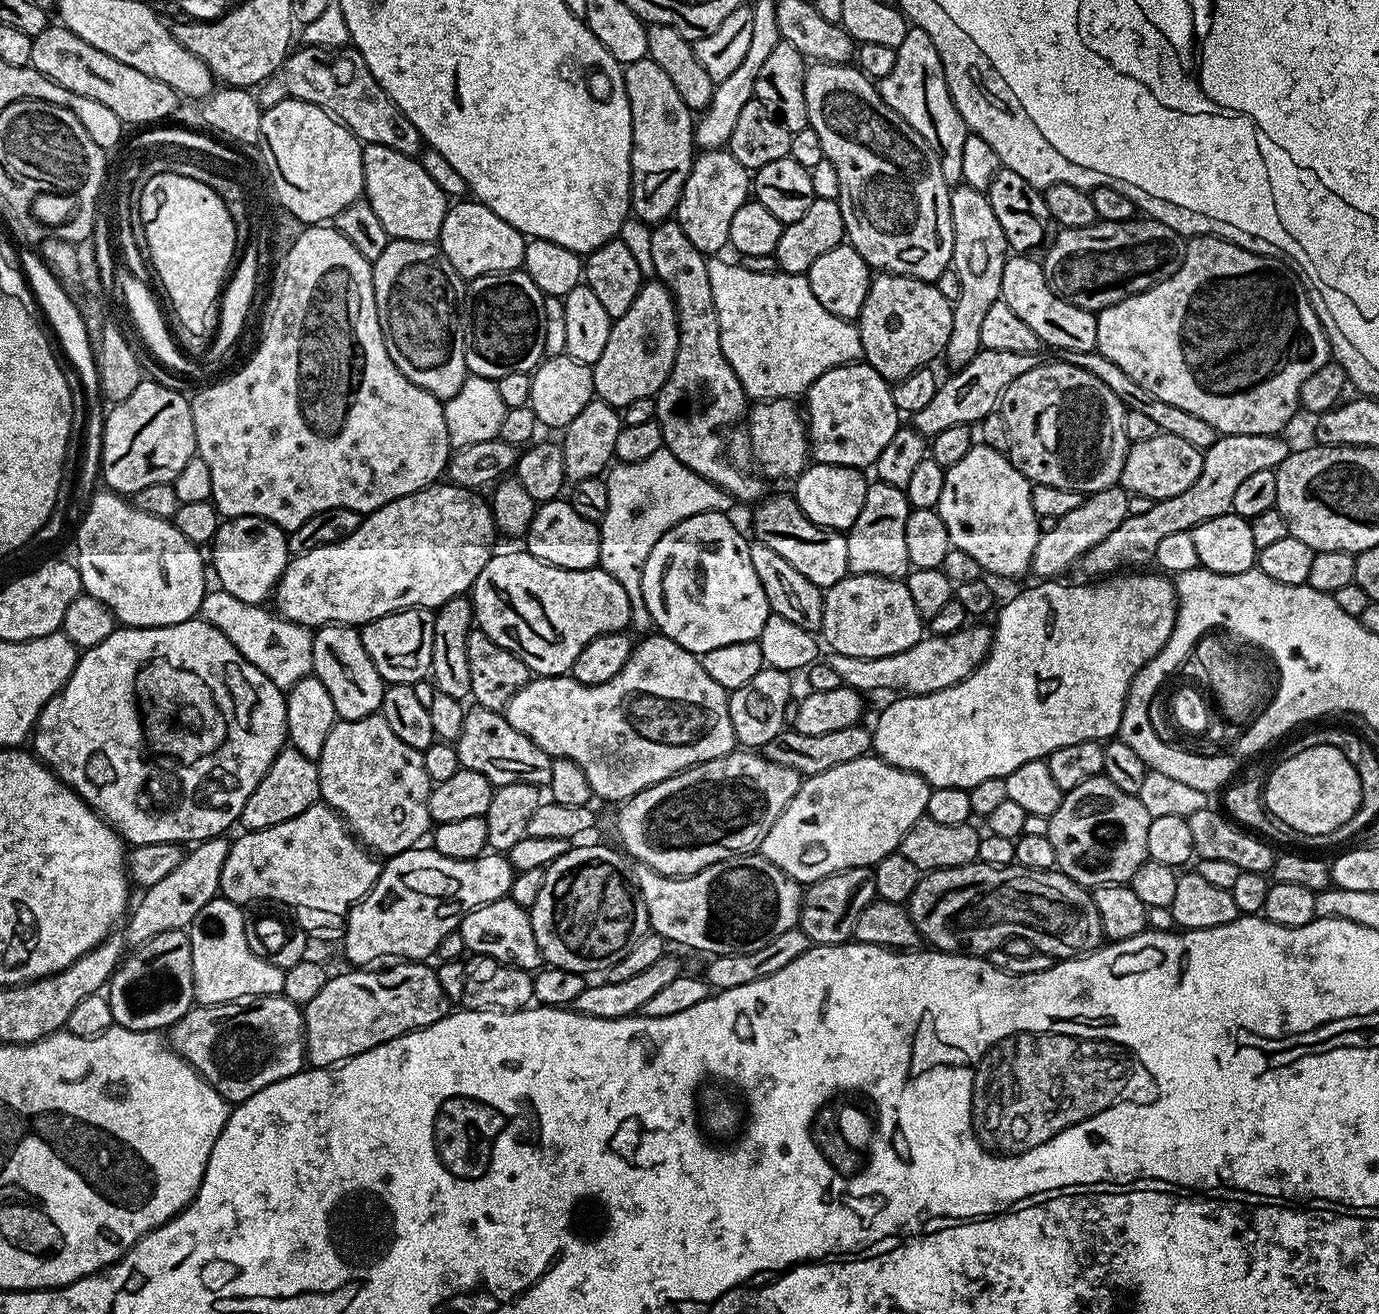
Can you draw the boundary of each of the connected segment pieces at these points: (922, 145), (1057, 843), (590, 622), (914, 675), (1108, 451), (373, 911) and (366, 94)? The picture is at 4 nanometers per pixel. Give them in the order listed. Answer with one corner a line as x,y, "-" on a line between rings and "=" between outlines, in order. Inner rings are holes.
813,63
804,73
804,93
808,127
818,134
824,159
838,170
839,201
847,243
862,254
873,270
936,281
951,265
954,250
950,186
946,178
942,178
940,157
910,122
886,106
879,87
855,66
=
1102,774
1090,778
1065,792
1058,810
1048,817
1048,837
1054,846
1056,868
1089,890
1101,884
1128,884
1134,878
1134,870
1148,859
1146,833
1151,821
1152,815
1142,806
1139,796
1118,790
=
520,550
520,552
497,551
493,554
490,562
486,562
486,566
482,566
482,574
478,574
478,578
472,583
470,599
475,627
479,631
485,632
495,644
502,646
502,650
510,650
510,654
522,658
522,662
526,662
529,673
535,674
537,677
563,676
571,673
574,658
578,658
578,654
582,654
582,650
586,650
586,646
590,646
590,642
594,642
594,638
605,636
611,632
624,632
632,622
632,607
626,590
622,590
618,581
610,574
606,574
603,568
597,566
586,570
566,570
553,564
547,564
545,560
534,558
527,550
=
965,626
949,636
925,635
910,650
902,654
890,654
886,658
850,658
846,654
832,652
828,663
838,674
841,685
853,688
855,692
884,692
887,688
897,688
897,693
925,696
943,688
954,686
972,675
972,671
987,658
992,649
993,629
=
1060,358
1053,364
1038,362
1034,370
1026,370
1022,378
1014,378
1000,395
998,411
1008,431
1007,458
1027,480
1042,486
1058,486
1058,490
1074,490
1091,494
1119,485
1122,466
1130,441
1126,438
1123,402
1102,382
1086,370
=
417,846
397,856
389,856
381,867
378,883
348,911
344,946
342,942
343,955
344,952
348,955
352,963
349,965
352,966
368,966
371,960
380,960
383,956
399,958
404,962
427,961
428,955
431,957
435,953
442,938
459,929
466,914
483,904
505,899
511,893
513,875
512,864
504,854
485,854
474,860
455,860
446,858
431,846
=
300,46
284,61
282,79
287,95
293,100
317,104
331,112
364,144
381,144
398,150
398,154
419,157
422,152
420,131
398,110
386,90
378,86
366,58
351,46
342,48
314,48

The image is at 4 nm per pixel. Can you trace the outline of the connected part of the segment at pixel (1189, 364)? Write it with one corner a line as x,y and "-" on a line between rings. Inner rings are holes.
1194,236
1186,243
1186,258
1182,258
1182,266
1172,276
1153,284
1144,292
1127,296
1122,302
1114,302
1114,306
1106,306
1096,313
1098,338
1096,351
1101,352
1122,374
1134,378
1142,390
1146,390
1154,398
1162,402
1170,402
1170,406
1178,406
1178,410
1186,410
1186,414
1195,414
1202,418
1202,422
1210,422
1217,433
1233,436
1234,434
1266,434
1275,436
1283,433
1284,427
1292,420
1292,415
1300,408
1300,391
1306,378
1314,374
1323,364
1329,363
1330,345
1328,336
1320,324
1318,314
1310,302
1303,284
1297,273
1283,260
1276,260
1272,256
1263,256
1257,252
1246,250
1242,246
1233,244
1230,240
1223,240
1220,236

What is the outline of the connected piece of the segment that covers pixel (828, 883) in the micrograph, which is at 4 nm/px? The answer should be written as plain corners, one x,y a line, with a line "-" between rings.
848,868
844,872
835,872
821,880
813,880
804,892
804,903
800,906
799,928
813,945
846,944
853,939
852,931
858,922
858,914
866,910
866,906
877,899
872,868

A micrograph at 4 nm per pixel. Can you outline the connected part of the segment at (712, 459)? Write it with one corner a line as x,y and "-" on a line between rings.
675,219
663,220
650,231
650,258
652,259
652,272
655,279
668,289
672,300
676,303
676,329
678,330
678,350
674,358
674,366
660,387
654,399
656,402
656,421
660,424
664,447
682,462
694,474
714,482
722,490
731,494
733,501
752,500
756,502
765,495
765,481
759,475
747,472
736,464
731,464
724,457
724,436
720,431
731,426
735,420
743,421
746,416
746,397
742,382
738,382
738,374
726,362
726,354
722,354
722,338
718,330
718,310
714,310
714,290
710,290
710,274
708,273
708,260
705,253
698,251
694,242
682,234
682,226

